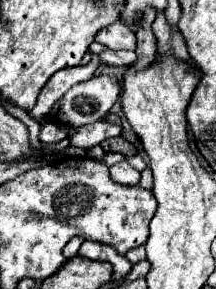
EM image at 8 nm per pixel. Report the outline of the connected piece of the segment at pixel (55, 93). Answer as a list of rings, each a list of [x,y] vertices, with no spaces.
[[[93,55],[93,59],[87,65],[77,65],[77,67],[67,67],[61,69],[59,73],[55,73],[51,77],[51,81],[45,83],[45,87],[39,93],[39,99],[33,107],[33,117],[35,119],[43,119],[43,115],[49,113],[49,109],[53,107],[53,103],[60,99],[75,83],[87,81],[95,75],[97,67],[99,67],[99,57]]]

